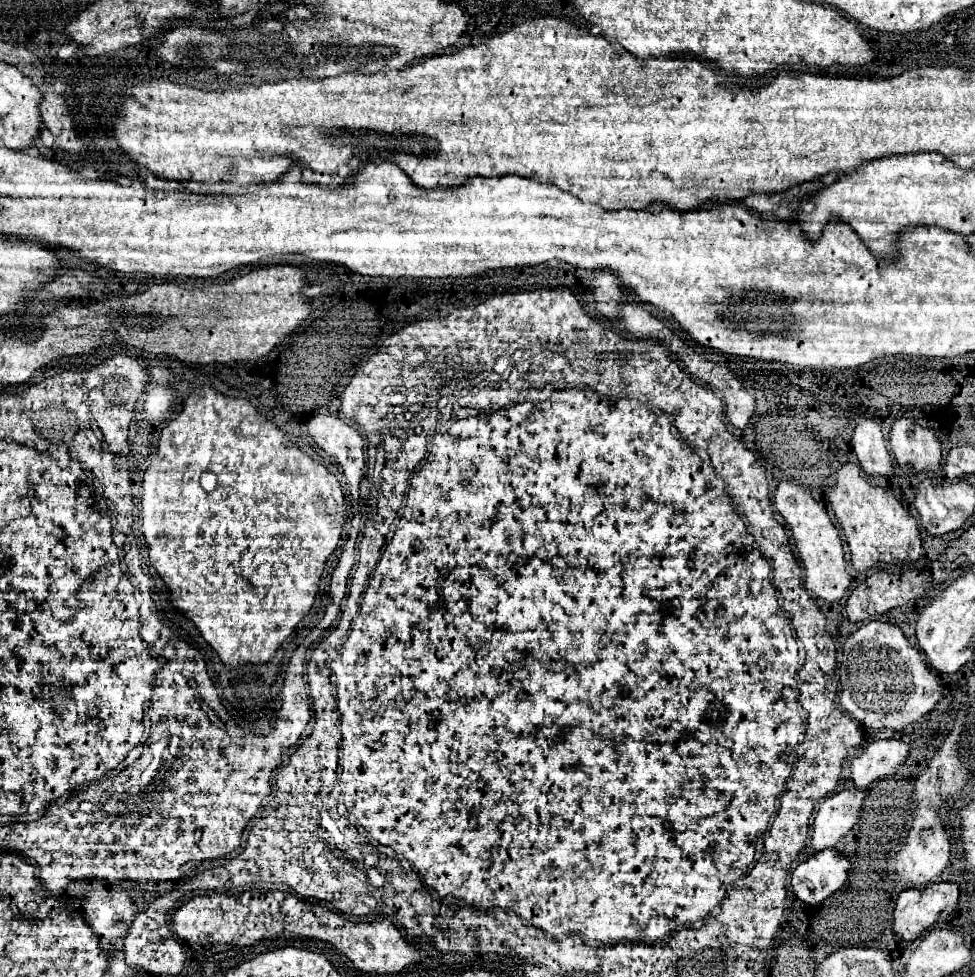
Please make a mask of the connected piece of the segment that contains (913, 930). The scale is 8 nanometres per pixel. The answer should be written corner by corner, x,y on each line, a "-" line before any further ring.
937,882
937,884
927,886
927,888
903,890
897,898
895,912
893,912
893,934
895,934
895,938
901,942
913,942
915,938
919,938
919,934
923,930
941,922
943,918
947,918
955,910
957,896
959,896
959,888
953,882

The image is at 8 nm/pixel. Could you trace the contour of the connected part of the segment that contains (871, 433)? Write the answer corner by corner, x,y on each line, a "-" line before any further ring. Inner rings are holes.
863,420
855,426
851,448
857,454
859,466
869,476
891,476
893,474
893,462
887,452
887,444
883,438
883,432
877,422

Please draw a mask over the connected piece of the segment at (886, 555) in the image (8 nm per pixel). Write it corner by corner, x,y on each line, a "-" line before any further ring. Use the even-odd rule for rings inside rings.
853,462
841,464
839,470
835,472
835,484
829,486
825,494
847,538
851,564
855,570
867,570
871,566
877,566
877,562
885,564
911,562
921,556
921,536
917,520
901,506
901,502
893,496
889,488
875,486
865,476
861,476
857,464

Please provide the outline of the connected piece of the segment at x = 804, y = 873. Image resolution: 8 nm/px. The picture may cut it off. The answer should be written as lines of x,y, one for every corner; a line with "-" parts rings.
835,848
817,852
793,870
793,892
805,904
819,904
821,900
843,888
847,880
847,870
847,858

